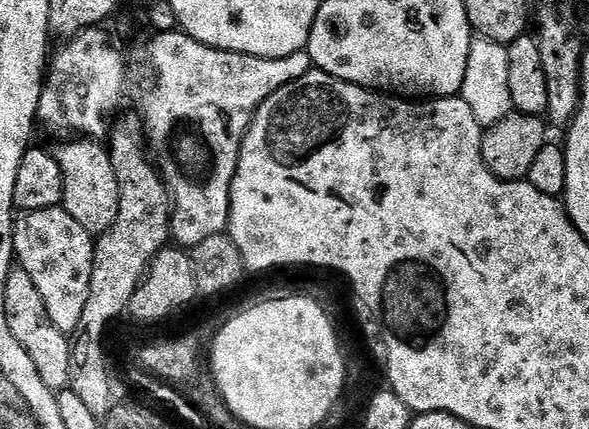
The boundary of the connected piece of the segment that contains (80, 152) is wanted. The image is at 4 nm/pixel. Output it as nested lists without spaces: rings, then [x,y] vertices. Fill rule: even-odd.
[[[67,138],[53,148],[65,182],[61,207],[73,214],[73,218],[77,218],[77,222],[92,234],[102,234],[117,222],[119,205],[117,174],[113,170],[111,153],[99,144],[102,143],[95,138]]]

